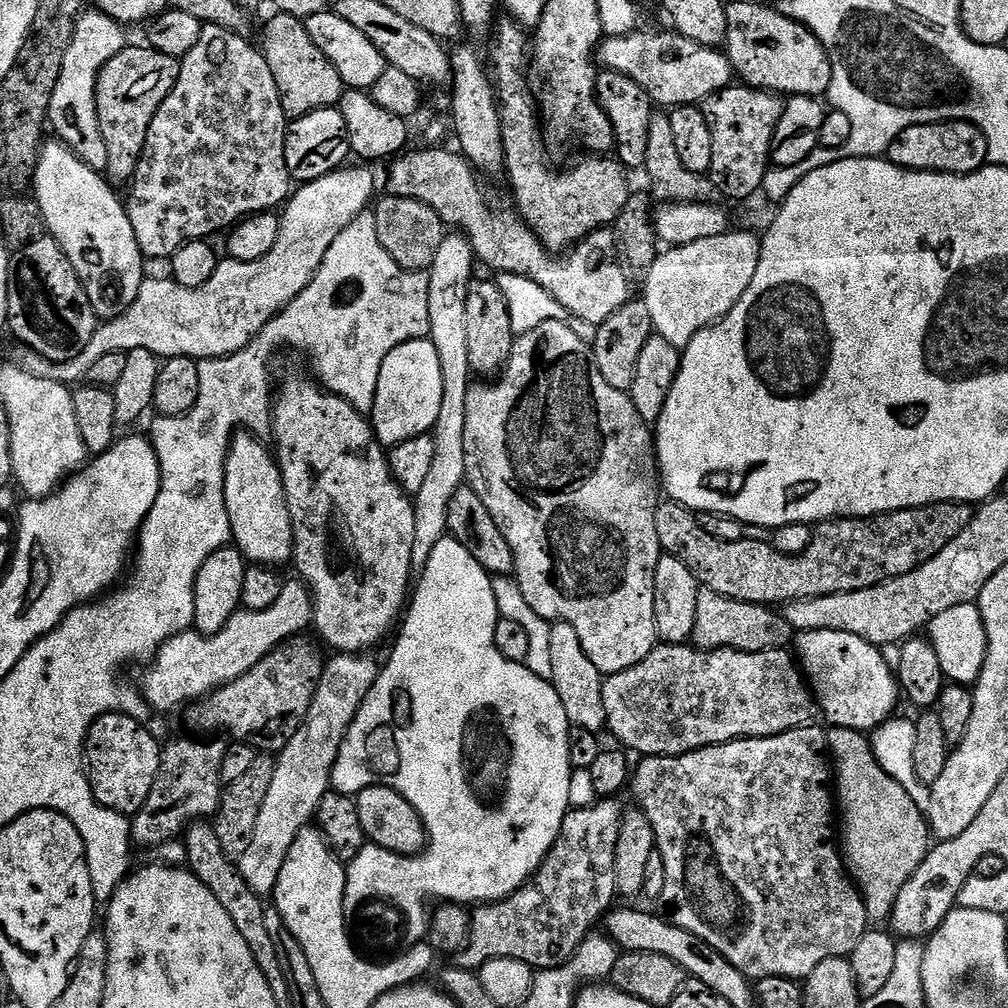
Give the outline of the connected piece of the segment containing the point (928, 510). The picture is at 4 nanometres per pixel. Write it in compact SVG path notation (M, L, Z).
M664 502L661 503L660 507L656 509L656 517L654 518L654 526L658 526L658 542L660 543L661 549L667 555L673 556L674 558L678 558L678 562L682 562L686 567L690 570L690 574L694 574L694 578L700 581L701 585L705 588L709 588L710 590L714 590L718 594L722 594L726 598L734 598L735 600L744 600L747 604L762 604L765 606L783 606L794 600L805 600L806 598L818 598L819 596L825 596L826 594L842 594L843 592L853 592L854 590L866 590L870 586L874 586L875 584L881 584L882 582L886 582L887 580L892 580L896 576L901 576L902 574L910 574L910 570L914 570L918 566L922 566L927 562L930 558L934 558L934 554L938 554L945 546L947 546L950 542L954 542L954 538L958 538L958 534L962 534L962 530L966 530L966 526L972 520L973 509L969 507L967 504L954 504L951 502L945 502L943 504L927 504L926 506L922 506L921 508L907 508L906 510L898 510L897 512L883 512L881 516L858 516L855 518L841 518L839 520L826 520L823 521L815 527L812 528L812 540L809 542L809 545L806 546L804 552L802 553L794 553L794 555L790 555L788 553L780 553L772 547L771 544L763 544L762 542L756 541L748 541L748 540L739 540L738 542L722 542L721 540L715 540L714 538L710 538L710 534L706 534L706 530L702 530L702 526L698 526L698 522L696 521L697 513L693 512L691 508L686 508L682 504L677 504L675 502Z

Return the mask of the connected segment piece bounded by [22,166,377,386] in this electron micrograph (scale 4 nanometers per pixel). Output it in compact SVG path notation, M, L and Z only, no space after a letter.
M341 166L335 172L326 174L322 178L301 183L289 195L280 216L278 242L274 242L266 258L258 258L258 262L221 259L220 265L214 270L214 278L210 278L210 282L197 288L178 286L171 278L145 279L142 290L138 290L138 298L134 298L134 302L121 316L103 321L97 327L94 338L90 338L86 350L78 354L78 358L68 360L65 364L53 364L52 361L42 358L36 352L28 350L23 353L25 356L22 367L28 372L33 372L38 378L58 380L61 384L72 386L83 381L88 375L90 366L94 366L94 362L98 362L98 358L106 354L150 350L157 358L189 356L191 360L199 362L216 360L220 356L233 356L234 353L242 351L295 296L302 294L302 290L306 290L306 286L322 266L326 258L326 250L334 246L334 238L338 238L338 234L342 234L342 230L346 230L346 226L350 226L350 222L354 222L354 218L358 218L373 203L377 193L375 194L376 176L368 169L371 167L348 167Z

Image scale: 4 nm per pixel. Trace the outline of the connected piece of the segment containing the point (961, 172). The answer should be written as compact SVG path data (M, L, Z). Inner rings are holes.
M943 120L937 124L919 124L902 130L888 147L886 158L900 168L915 172L949 172L955 176L968 176L988 164L988 147L982 130L967 120Z

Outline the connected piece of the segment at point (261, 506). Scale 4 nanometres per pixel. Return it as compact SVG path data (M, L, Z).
M237 431L228 447L224 463L224 497L226 514L230 514L232 540L240 549L245 561L265 566L288 564L294 550L294 530L290 522L290 510L286 506L286 494L280 466L276 457L264 445L265 441L250 432Z

